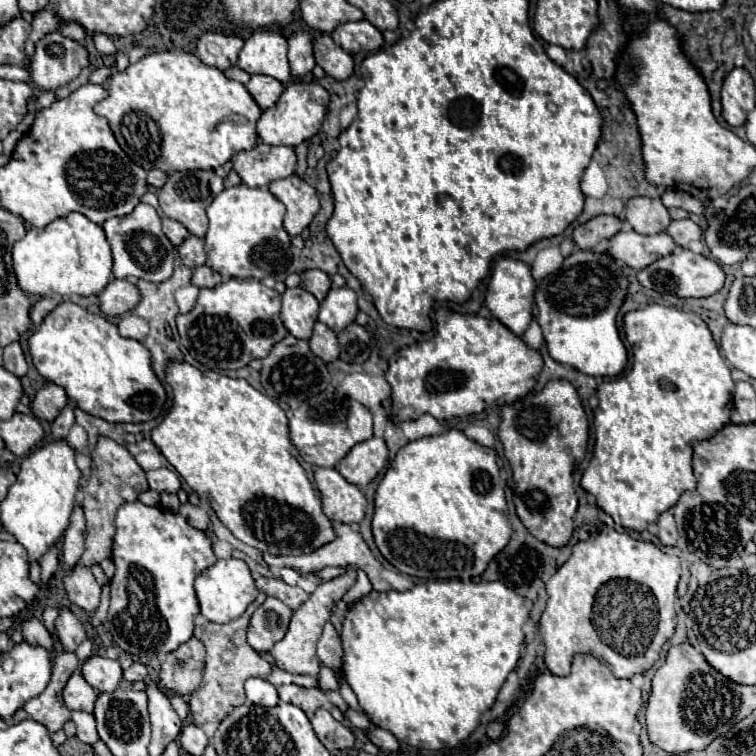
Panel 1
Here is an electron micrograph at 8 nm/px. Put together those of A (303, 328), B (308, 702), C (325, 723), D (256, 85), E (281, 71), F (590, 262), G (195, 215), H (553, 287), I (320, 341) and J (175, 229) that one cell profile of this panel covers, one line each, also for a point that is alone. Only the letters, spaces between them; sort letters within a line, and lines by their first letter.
A
B
C
D
E
F H
G
I
J

